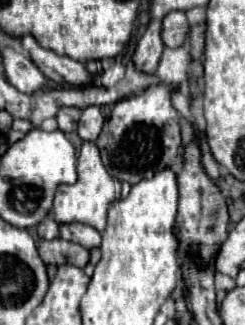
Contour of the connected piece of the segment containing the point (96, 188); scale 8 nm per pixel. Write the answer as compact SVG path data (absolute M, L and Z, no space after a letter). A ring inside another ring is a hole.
M83 142L81 152L79 152L79 162L77 162L77 174L79 178L75 184L61 184L61 188L57 188L57 194L53 200L55 220L57 224L81 222L81 224L93 226L97 232L103 232L105 222L107 222L107 208L113 200L119 198L121 182L105 170L99 148L93 142Z

